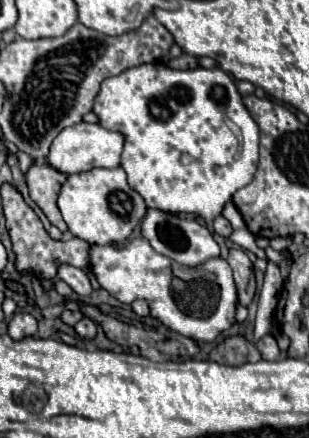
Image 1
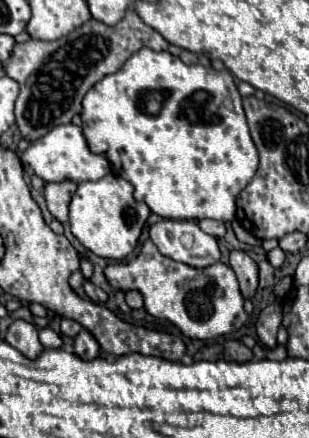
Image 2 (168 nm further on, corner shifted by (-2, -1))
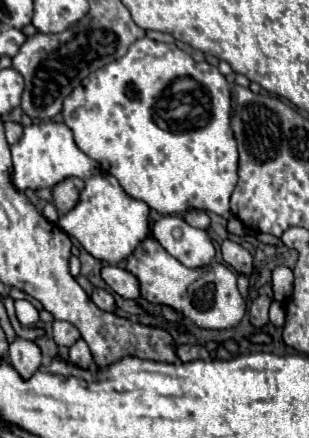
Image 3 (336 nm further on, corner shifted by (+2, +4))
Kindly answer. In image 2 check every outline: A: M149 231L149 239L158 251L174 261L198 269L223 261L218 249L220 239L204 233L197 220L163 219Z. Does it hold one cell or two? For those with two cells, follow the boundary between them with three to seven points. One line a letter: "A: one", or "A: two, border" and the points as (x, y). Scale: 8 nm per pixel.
A: one

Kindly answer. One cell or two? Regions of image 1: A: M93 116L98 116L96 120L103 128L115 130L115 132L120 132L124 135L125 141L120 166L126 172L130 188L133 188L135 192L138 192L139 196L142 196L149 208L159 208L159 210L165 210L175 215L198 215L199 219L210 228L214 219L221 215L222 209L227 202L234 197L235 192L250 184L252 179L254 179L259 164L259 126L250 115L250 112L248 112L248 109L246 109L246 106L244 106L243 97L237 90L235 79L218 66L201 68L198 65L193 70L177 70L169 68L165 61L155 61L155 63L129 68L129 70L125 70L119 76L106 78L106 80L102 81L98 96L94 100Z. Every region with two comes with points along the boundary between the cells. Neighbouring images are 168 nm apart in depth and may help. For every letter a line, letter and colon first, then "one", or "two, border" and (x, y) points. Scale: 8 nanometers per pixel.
A: one

